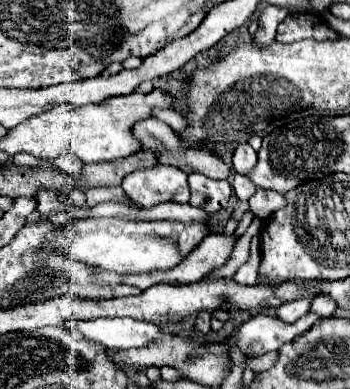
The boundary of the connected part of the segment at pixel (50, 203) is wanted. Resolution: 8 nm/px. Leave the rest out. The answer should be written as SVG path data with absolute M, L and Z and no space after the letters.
M41 189L37 195L35 195L35 199L37 199L37 211L41 213L41 215L53 215L53 213L59 213L59 211L63 211L63 209L69 209L69 207L65 207L61 201L59 201L59 193L53 193L53 191L45 191L45 189Z

